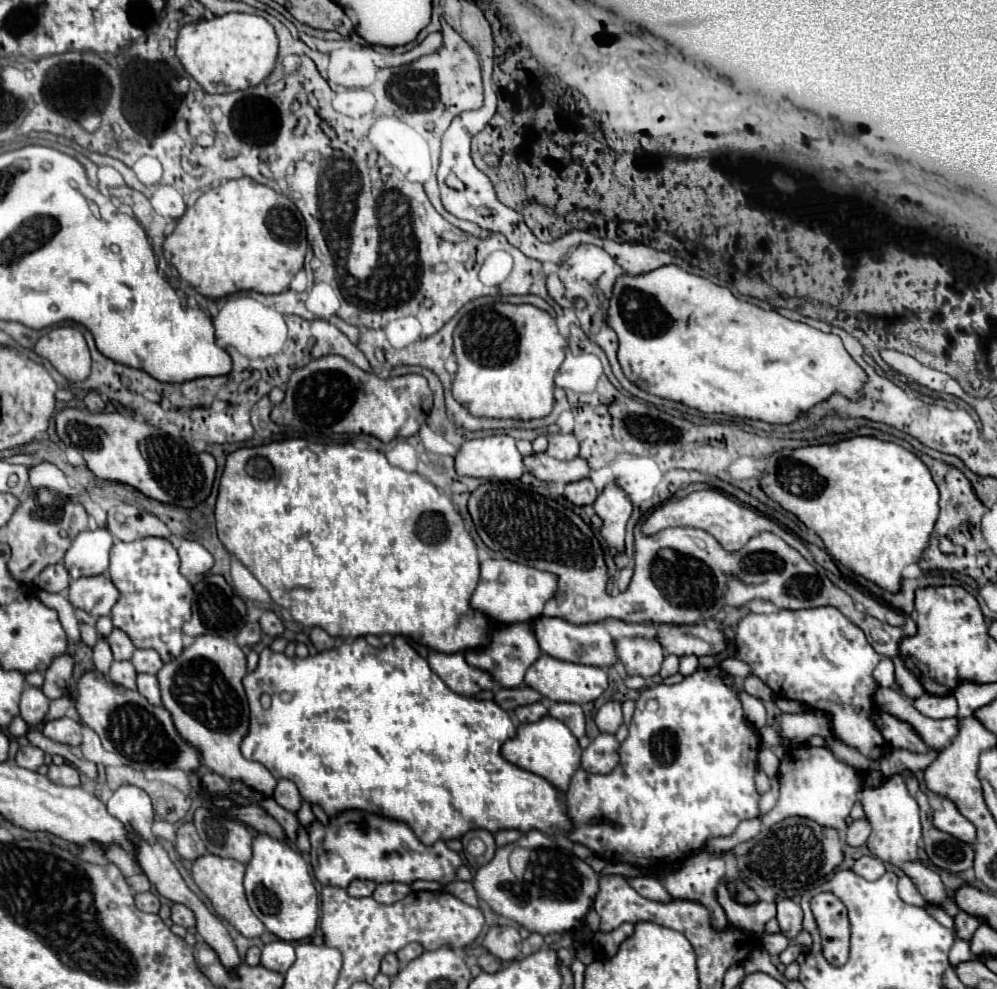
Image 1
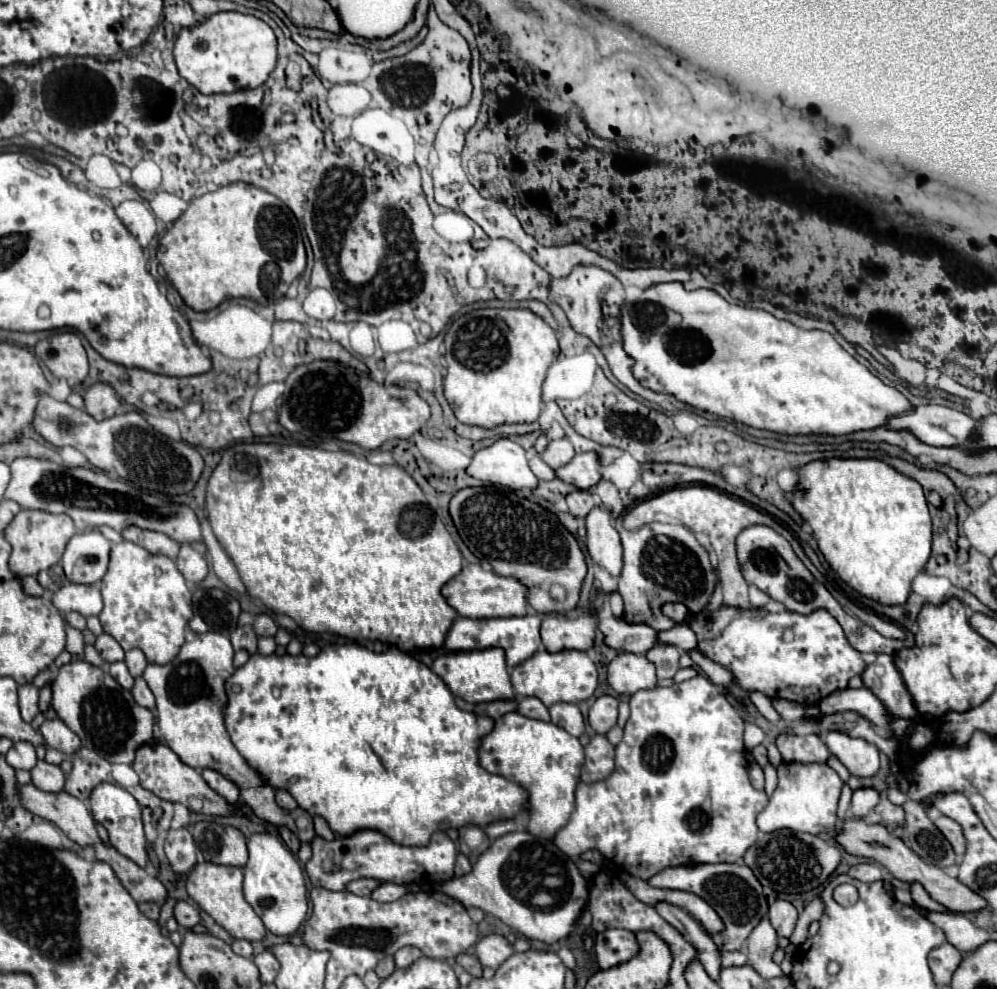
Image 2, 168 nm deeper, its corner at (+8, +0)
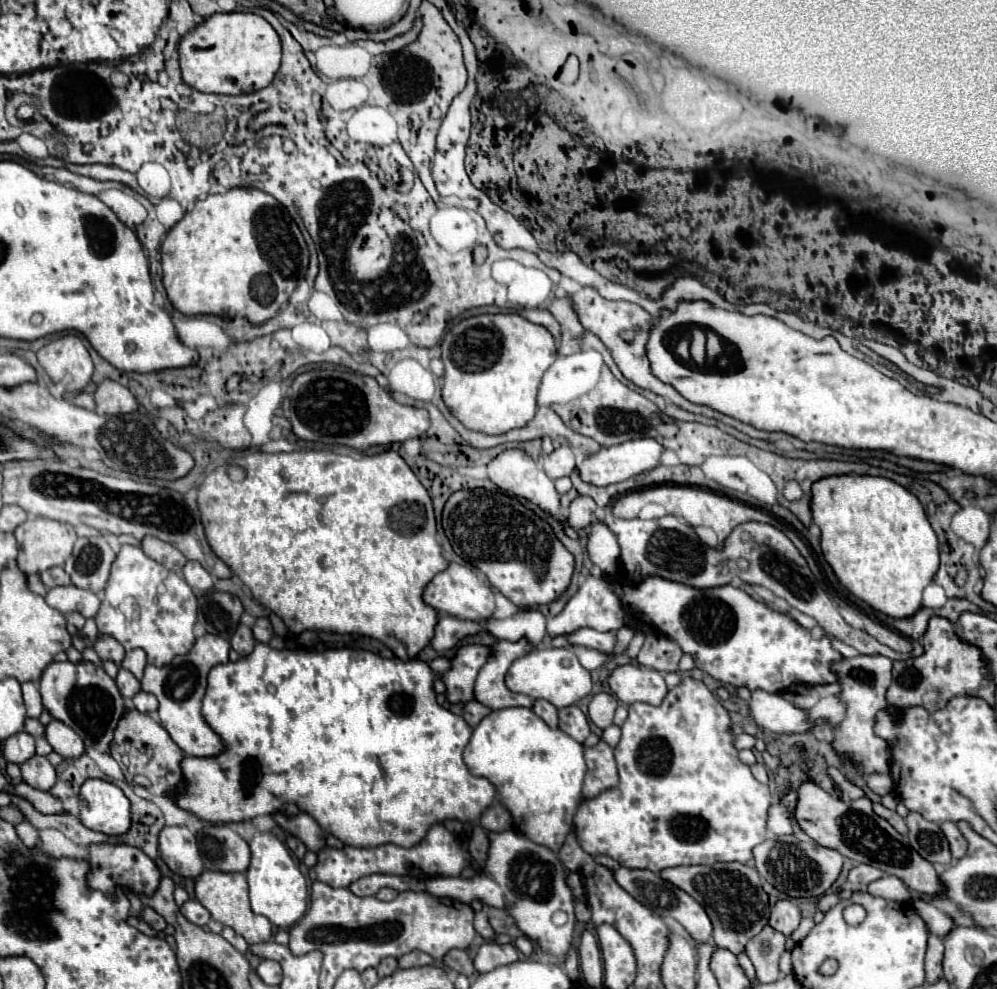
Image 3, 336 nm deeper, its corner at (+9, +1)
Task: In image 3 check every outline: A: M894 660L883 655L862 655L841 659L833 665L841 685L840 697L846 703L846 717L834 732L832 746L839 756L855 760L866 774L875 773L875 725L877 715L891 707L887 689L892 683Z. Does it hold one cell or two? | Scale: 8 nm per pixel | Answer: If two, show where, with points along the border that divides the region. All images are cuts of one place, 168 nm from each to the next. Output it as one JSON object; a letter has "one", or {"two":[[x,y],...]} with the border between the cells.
{"A":"one"}

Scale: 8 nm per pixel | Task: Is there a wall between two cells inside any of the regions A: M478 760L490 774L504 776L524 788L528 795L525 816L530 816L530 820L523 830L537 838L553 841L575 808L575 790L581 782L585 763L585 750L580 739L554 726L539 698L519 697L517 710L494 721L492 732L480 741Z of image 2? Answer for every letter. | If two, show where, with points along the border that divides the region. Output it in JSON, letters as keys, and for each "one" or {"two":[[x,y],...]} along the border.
{"A":{"two":[[516,710],[527,717],[550,721]]}}

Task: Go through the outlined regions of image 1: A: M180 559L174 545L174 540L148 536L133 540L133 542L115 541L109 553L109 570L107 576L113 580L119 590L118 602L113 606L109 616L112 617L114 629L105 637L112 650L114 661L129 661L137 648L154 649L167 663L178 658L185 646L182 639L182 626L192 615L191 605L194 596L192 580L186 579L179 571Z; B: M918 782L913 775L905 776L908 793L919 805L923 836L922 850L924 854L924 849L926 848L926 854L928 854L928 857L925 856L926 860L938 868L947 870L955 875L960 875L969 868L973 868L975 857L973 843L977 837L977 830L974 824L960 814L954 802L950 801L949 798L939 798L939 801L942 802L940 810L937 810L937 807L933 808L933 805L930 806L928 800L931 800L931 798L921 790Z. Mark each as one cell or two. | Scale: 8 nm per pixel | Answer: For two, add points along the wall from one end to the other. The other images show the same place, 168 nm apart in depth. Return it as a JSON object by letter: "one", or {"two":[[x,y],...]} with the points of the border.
{"A":{"two":[[114,627],[121,629],[136,648]]},"B":{"two":[[933,808],[931,821],[938,829],[972,845]]}}

